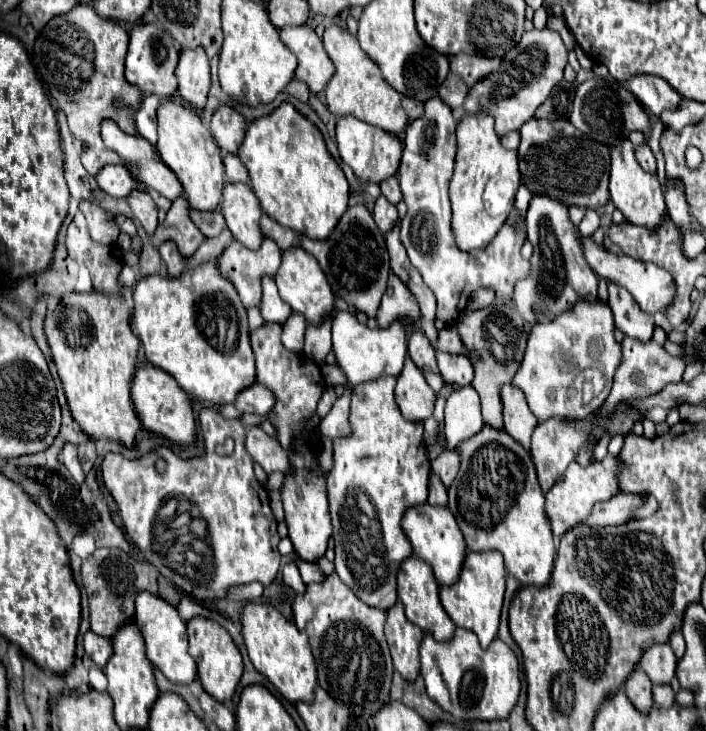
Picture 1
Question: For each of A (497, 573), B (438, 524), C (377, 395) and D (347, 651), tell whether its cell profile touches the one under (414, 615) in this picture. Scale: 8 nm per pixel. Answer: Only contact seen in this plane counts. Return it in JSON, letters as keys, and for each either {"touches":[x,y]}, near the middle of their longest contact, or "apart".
{"A":{"touches":[444,608]},"B":{"touches":[430,566]},"C":{"touches":[396,575]},"D":"apart"}

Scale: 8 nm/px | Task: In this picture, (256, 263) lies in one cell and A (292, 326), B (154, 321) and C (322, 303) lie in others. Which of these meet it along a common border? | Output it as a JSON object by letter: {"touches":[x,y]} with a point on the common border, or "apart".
{"A":"apart","B":{"touches":[231,283]},"C":{"touches":[280,263]}}

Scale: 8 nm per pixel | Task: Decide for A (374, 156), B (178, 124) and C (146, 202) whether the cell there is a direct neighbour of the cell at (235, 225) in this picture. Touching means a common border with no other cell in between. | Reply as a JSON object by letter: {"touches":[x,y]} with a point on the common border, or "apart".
{"A":"apart","B":{"touches":[222,195]},"C":"apart"}

